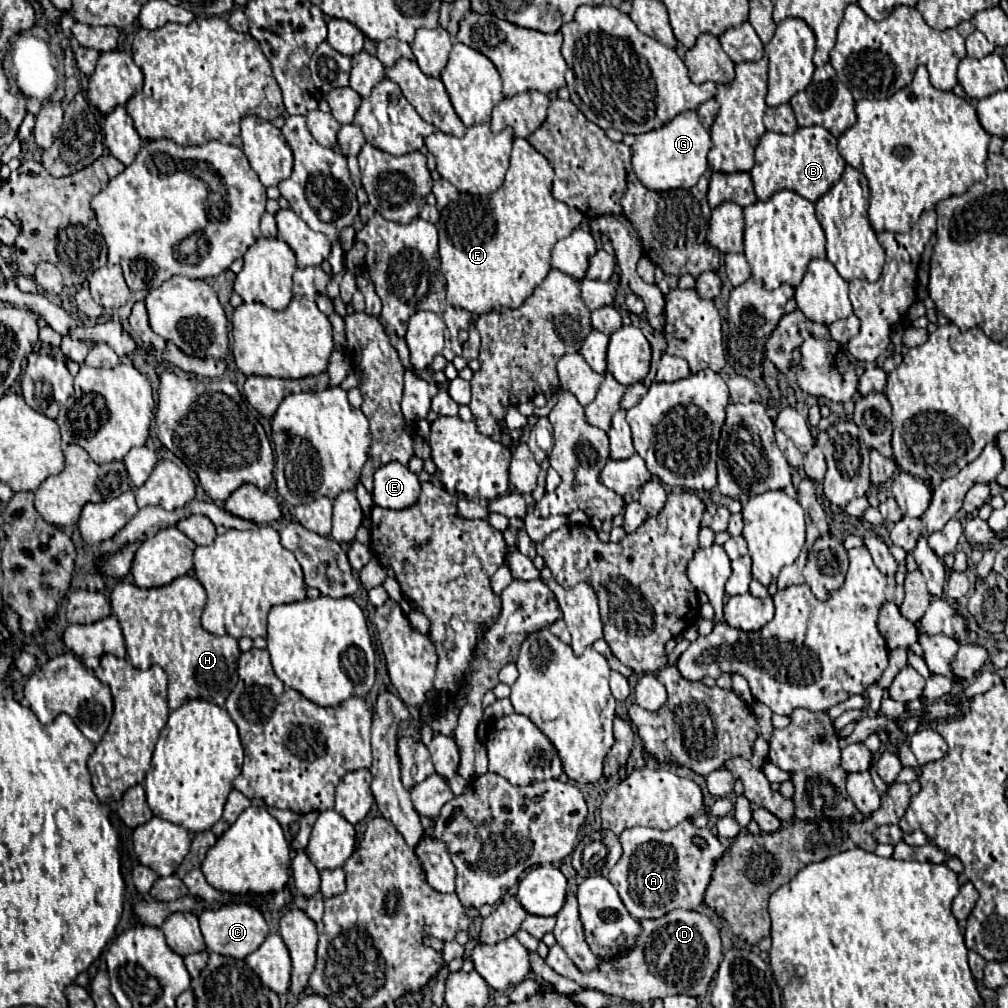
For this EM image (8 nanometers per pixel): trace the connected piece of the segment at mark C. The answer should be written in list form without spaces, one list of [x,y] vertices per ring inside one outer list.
[[[224,904],[216,910],[200,912],[198,918],[200,918],[200,930],[206,940],[206,948],[222,956],[246,958],[248,954],[258,950],[264,938],[268,936],[268,924],[262,912],[258,908],[252,908],[250,904]]]

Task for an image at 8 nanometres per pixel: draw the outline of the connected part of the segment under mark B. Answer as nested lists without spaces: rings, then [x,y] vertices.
[[[824,126],[798,128],[794,134],[764,132],[756,146],[756,164],[750,170],[758,200],[768,200],[778,190],[794,190],[810,202],[816,202],[844,172],[844,158],[838,154],[836,138]]]

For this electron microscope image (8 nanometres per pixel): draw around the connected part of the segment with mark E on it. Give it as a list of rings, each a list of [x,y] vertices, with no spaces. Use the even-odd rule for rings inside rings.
[[[388,462],[374,472],[372,500],[380,508],[402,510],[416,502],[420,492],[420,482],[400,462]]]

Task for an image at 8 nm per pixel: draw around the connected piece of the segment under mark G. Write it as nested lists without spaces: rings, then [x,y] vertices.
[[[694,110],[680,112],[676,118],[666,122],[658,130],[650,130],[636,136],[632,148],[632,168],[638,180],[650,190],[674,190],[692,188],[698,178],[708,170],[708,150],[712,148],[710,132],[700,124]]]

